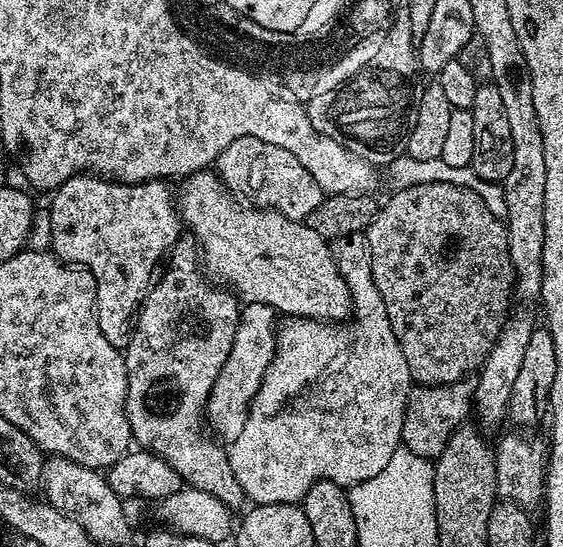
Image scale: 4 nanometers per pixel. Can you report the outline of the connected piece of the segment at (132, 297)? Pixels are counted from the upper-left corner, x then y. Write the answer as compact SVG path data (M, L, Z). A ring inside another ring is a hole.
M87 172L66 179L66 183L62 183L51 194L52 205L48 209L52 232L51 252L65 265L92 272L96 280L98 327L102 327L102 335L106 335L108 342L121 351L128 348L132 327L136 324L136 314L140 312L144 296L154 284L156 264L159 263L160 256L162 261L182 236L178 201L174 196L174 189L168 185L171 184L164 179L128 185L125 181L114 181L103 175Z

